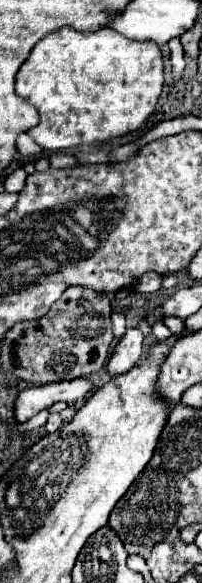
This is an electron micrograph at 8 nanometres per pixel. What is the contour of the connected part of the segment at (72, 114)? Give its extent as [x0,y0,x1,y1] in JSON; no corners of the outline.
[16,26,164,150]

